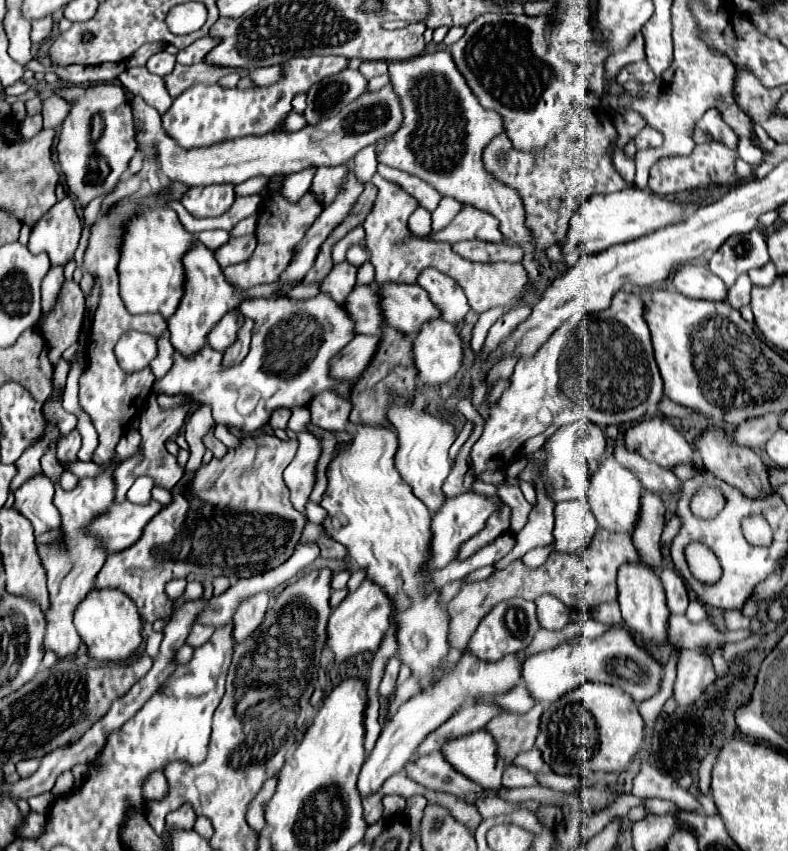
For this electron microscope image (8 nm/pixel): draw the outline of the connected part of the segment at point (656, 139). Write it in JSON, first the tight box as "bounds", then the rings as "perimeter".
{"bounds":[635,126,663,150],"perimeter":[[[645,126],[635,136],[635,144],[637,144],[637,150],[643,150],[647,146],[661,146],[663,144],[663,134],[655,132],[655,128],[651,128],[651,126]]]}

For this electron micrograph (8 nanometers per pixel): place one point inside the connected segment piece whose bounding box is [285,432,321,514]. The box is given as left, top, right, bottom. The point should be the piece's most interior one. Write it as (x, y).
(301, 474)

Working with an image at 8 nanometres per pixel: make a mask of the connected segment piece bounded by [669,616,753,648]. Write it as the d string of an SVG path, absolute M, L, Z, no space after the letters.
M671 616L669 618L669 638L671 644L677 648L695 648L699 644L715 644L717 640L725 642L739 642L753 636L753 632L747 630L719 631L704 619L697 624L689 622L685 616Z

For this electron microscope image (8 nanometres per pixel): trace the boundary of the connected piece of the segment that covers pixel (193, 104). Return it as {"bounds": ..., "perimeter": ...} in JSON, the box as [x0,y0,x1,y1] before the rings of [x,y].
{"bounds":[163,56,347,148],"perimeter":[[[311,56],[293,58],[285,62],[285,78],[269,88],[223,90],[219,84],[195,84],[173,100],[173,106],[163,116],[165,132],[183,148],[209,146],[223,140],[233,140],[249,134],[269,134],[281,124],[291,110],[291,100],[297,92],[307,92],[315,82],[347,68],[347,60],[341,56]]]}

